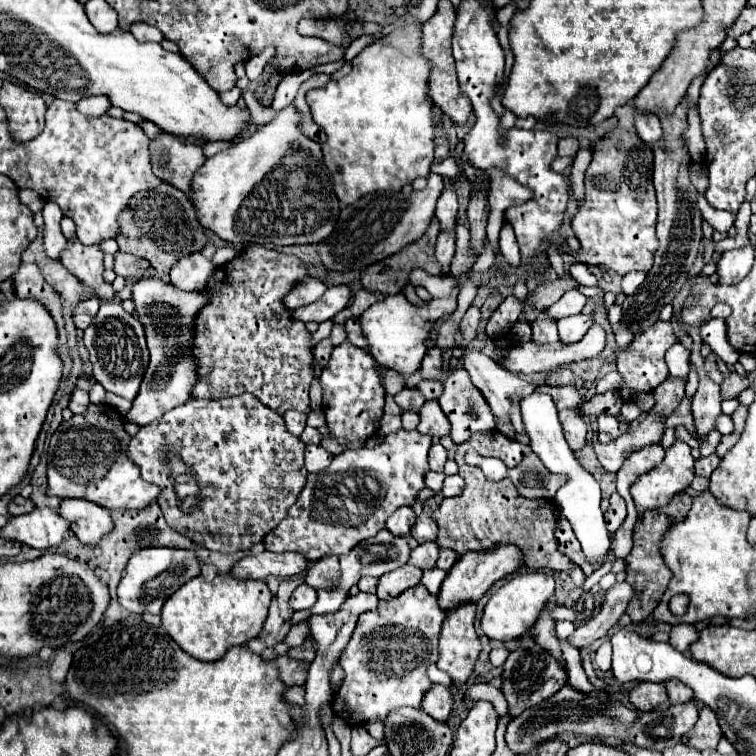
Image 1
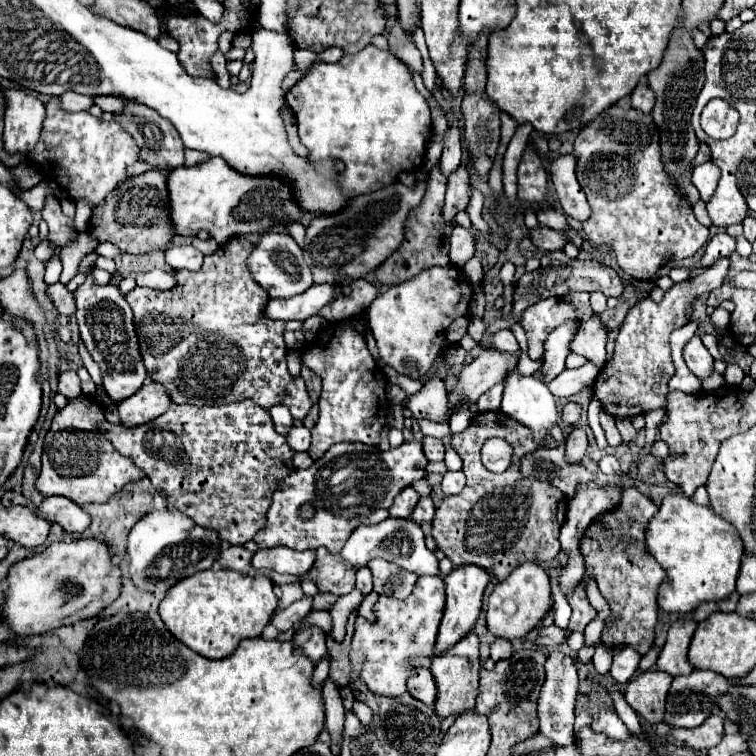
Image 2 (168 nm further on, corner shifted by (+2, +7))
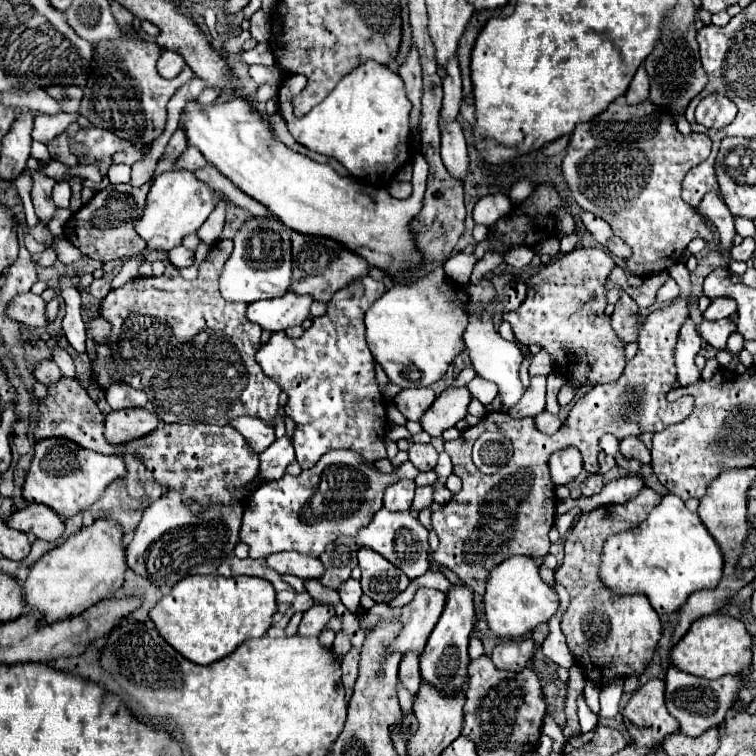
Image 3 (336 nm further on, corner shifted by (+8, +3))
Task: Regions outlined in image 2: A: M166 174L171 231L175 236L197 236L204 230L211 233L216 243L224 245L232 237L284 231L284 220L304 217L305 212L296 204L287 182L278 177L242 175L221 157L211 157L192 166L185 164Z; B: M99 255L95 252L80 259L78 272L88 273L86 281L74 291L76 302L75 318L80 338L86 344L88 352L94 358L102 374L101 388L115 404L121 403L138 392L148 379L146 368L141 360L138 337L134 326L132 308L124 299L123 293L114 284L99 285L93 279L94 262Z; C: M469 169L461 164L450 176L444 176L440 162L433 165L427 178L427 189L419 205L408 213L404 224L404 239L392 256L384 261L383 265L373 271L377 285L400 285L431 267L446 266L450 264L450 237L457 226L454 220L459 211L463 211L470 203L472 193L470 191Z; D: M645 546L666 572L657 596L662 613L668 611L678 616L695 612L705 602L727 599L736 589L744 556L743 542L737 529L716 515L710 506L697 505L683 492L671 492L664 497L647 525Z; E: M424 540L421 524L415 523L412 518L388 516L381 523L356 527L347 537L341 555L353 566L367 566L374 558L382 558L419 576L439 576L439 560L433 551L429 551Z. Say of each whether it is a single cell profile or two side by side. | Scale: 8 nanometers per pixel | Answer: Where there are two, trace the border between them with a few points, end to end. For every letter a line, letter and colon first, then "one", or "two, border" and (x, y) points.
A: one
B: one
C: two, border (447, 176), (444, 202), (441, 210), (445, 220), (453, 220)
D: one
E: one

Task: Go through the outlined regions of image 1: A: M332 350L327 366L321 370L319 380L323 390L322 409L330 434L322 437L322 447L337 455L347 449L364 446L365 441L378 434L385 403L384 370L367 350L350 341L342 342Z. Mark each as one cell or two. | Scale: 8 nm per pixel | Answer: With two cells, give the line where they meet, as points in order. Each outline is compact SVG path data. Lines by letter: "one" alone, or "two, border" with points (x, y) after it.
A: one

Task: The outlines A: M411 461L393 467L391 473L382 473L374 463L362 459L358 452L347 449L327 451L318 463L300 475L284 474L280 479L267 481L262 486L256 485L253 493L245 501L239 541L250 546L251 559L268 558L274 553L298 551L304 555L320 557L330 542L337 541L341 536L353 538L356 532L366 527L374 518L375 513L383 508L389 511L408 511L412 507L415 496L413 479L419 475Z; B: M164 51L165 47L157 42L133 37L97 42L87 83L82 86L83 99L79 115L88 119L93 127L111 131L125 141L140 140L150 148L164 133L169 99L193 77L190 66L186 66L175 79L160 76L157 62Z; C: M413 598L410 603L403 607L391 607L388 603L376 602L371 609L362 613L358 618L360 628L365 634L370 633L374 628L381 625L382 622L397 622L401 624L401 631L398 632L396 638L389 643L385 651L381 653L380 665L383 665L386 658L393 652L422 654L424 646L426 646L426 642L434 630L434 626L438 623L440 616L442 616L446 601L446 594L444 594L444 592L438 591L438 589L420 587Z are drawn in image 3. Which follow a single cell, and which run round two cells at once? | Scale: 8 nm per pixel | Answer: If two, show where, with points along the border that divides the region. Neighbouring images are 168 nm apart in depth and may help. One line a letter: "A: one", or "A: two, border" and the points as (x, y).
A: two, border (412, 480), (402, 478), (391, 484), (384, 491), (382, 497), (383, 507)
B: one
C: one

